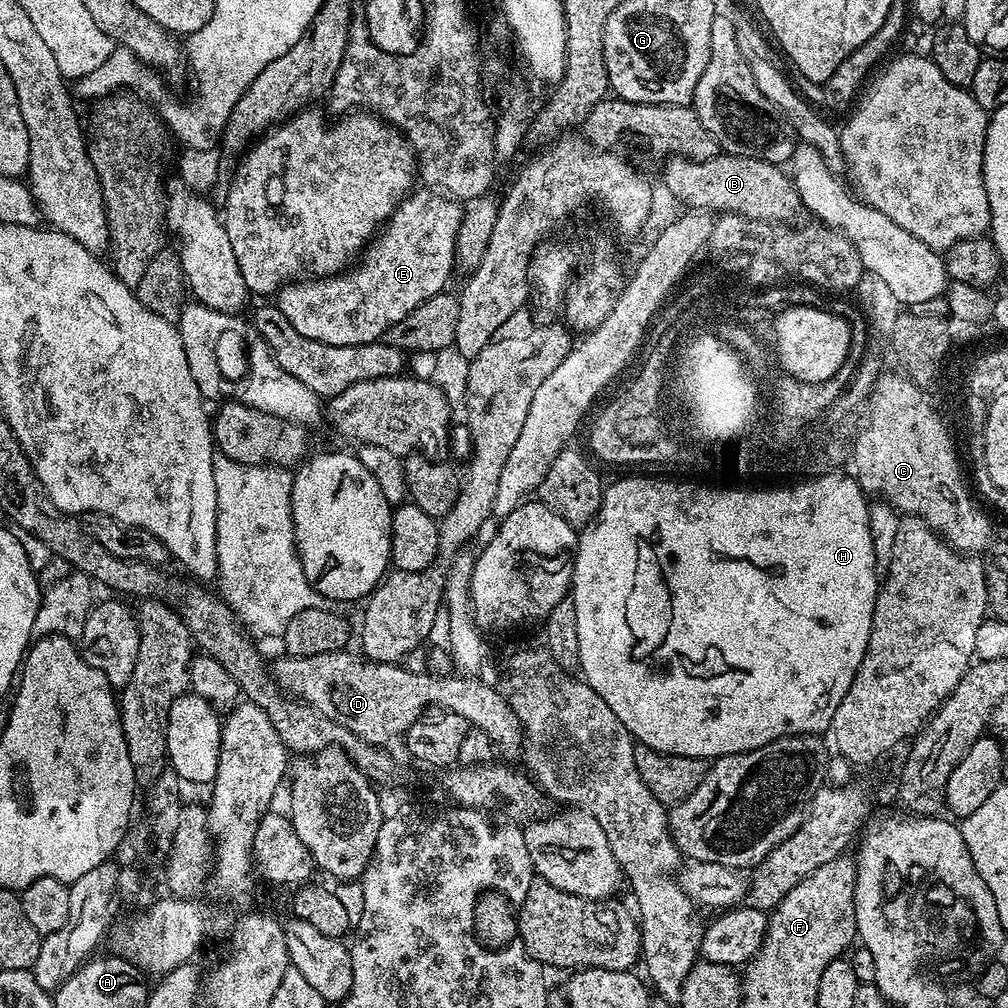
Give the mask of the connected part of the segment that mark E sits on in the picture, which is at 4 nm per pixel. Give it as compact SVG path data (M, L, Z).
M416 190L405 196L404 201L402 201L402 203L394 210L394 214L388 220L388 223L383 225L380 231L372 237L355 266L349 267L347 270L331 278L305 278L286 284L280 289L278 293L278 299L280 299L278 300L278 306L282 310L282 314L286 314L290 326L294 326L294 330L298 330L298 334L302 334L314 342L322 342L323 344L329 344L330 346L374 344L383 337L384 331L387 328L394 326L394 322L406 318L406 314L410 314L410 310L414 310L419 304L426 302L434 294L443 292L449 287L448 279L451 278L452 272L454 273L454 265L456 263L456 240L460 237L460 226L464 223L464 208L447 194L441 194L436 190L424 191L428 192L419 192L419 190Z

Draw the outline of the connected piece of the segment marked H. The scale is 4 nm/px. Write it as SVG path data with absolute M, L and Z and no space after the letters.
M829 470L824 475L813 475L811 478L801 479L801 484L796 484L793 488L760 486L758 494L740 491L704 492L704 488L676 488L676 484L664 484L664 488L652 488L652 484L642 484L639 487L615 488L612 486L607 489L609 503L606 505L606 511L579 533L576 564L572 567L570 595L574 602L574 610L578 614L579 671L583 674L587 684L600 695L602 702L606 702L606 706L610 706L610 710L614 710L618 722L622 722L622 726L626 726L629 734L639 743L645 744L647 748L675 756L699 756L701 758L726 756L735 758L739 752L755 753L757 749L763 748L766 744L772 744L775 740L781 740L783 736L824 734L831 729L834 710L838 710L842 698L846 698L846 690L850 690L850 682L854 682L862 658L868 652L868 639L872 629L872 615L874 614L878 591L878 576L876 580L878 569L874 546L872 545L871 526L868 524L869 505L866 501L864 502L866 500L865 493L856 483L855 475L849 474L847 476L845 472L844 470Z

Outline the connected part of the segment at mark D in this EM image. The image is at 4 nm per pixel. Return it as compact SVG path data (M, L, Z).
M359 651L327 652L313 656L289 656L280 654L276 661L271 661L270 671L276 678L278 687L284 689L289 696L298 699L303 704L309 704L314 710L326 714L334 722L346 726L346 730L353 732L371 744L381 746L391 745L391 740L399 741L407 732L408 727L420 719L422 710L426 706L442 706L448 712L466 718L466 722L473 728L480 728L490 738L493 749L504 756L519 757L524 743L524 729L514 710L508 705L507 695L496 688L491 688L486 681L475 675L453 674L450 676L430 676L427 672L412 672L407 666L400 664L383 664L377 660L369 660Z

